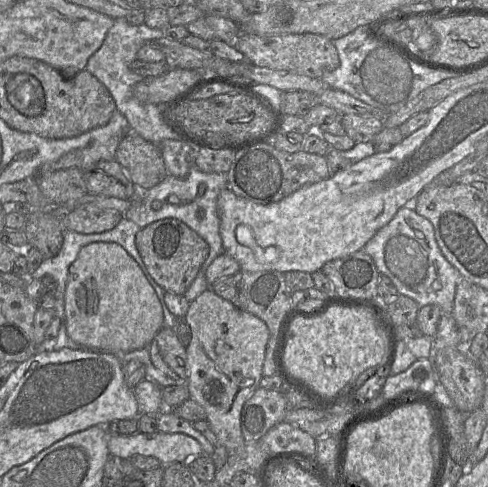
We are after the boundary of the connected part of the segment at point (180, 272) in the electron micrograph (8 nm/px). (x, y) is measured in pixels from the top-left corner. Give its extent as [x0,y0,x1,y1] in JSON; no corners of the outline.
[136,218,210,295]

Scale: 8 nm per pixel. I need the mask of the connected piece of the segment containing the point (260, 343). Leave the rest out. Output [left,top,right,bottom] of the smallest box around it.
[184,288,270,454]

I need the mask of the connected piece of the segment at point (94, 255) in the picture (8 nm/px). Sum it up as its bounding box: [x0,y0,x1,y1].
[65,242,164,352]

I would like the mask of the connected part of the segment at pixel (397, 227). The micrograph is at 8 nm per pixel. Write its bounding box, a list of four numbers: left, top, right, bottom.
[364,206,464,314]

